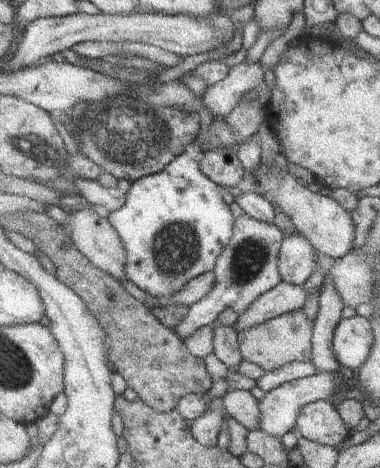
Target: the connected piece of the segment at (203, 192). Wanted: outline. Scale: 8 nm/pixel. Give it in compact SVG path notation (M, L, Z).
M189 154L180 155L163 172L133 181L125 194L125 206L110 211L106 217L117 230L127 250L125 274L138 288L152 296L171 296L185 288L187 282L213 271L219 256L233 238L236 217L223 200L222 190L203 172L200 162Z

